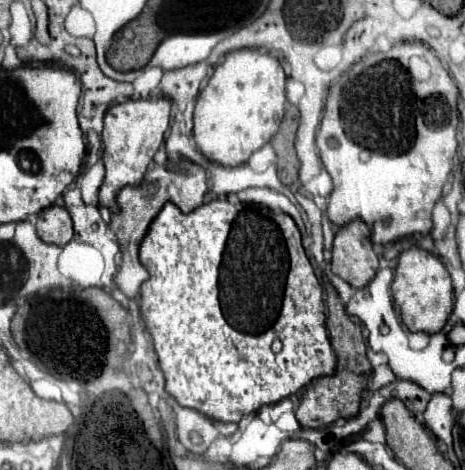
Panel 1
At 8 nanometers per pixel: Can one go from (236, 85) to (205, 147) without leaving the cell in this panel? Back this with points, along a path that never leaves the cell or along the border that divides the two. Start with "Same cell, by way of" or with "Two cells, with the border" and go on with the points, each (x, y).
Same cell, by way of (231, 117)

